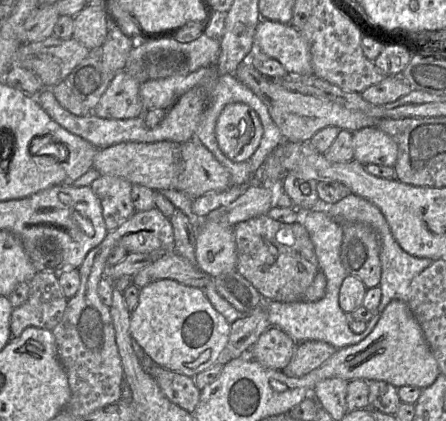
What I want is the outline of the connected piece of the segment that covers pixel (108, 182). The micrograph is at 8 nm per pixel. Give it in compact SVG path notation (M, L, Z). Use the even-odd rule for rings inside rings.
M102 175L90 185L101 203L108 232L120 227L136 212L132 186L128 180L111 175Z

